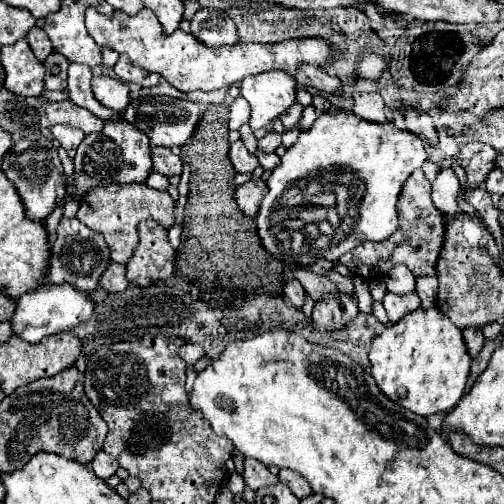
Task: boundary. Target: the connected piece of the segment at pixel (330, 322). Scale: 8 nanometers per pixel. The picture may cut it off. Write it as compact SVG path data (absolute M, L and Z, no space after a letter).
M338 292L336 296L324 296L314 304L314 326L318 330L344 328L358 312L358 298L354 294Z

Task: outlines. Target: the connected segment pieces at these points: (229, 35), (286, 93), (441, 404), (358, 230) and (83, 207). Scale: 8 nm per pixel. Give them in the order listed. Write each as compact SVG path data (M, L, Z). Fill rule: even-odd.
M202 8L190 20L190 32L202 40L206 46L224 46L236 44L240 40L238 28L232 18L216 8Z
M286 72L248 76L240 82L240 90L252 108L252 130L264 128L296 102L296 80Z
M434 306L426 310L418 308L388 326L374 338L370 350L372 376L380 390L396 404L420 416L446 412L458 404L470 376L470 362L462 330Z
M336 110L334 114L322 112L310 130L300 132L296 144L286 150L266 182L270 192L264 196L256 216L262 246L284 264L308 266L318 258L336 262L342 254L350 252L364 240L386 240L398 228L398 194L406 178L426 160L428 156L420 136L408 130L398 130L390 122L368 122L346 110ZM316 184L320 184L318 192L314 190Z
M108 184L108 188L94 188L80 198L80 210L76 218L84 222L90 230L102 232L110 252L112 262L126 264L136 248L136 226L140 220L156 220L162 228L170 228L174 224L174 200L168 192L152 190L146 184Z

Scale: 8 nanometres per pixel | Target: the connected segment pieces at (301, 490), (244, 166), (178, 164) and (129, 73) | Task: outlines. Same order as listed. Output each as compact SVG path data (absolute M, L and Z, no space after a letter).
M282 468L282 470L280 470L280 482L284 482L298 498L306 498L306 496L312 494L310 484L308 484L298 472L292 472L292 470L288 470L288 468Z
M242 140L230 144L230 160L236 172L252 172L258 166L258 158L246 150Z
M152 148L150 154L152 154L152 164L154 164L156 172L160 172L164 176L182 174L182 160L170 148Z
M120 56L120 60L114 66L114 72L122 82L136 82L140 86L156 86L160 80L158 74L152 74L152 72L146 72L142 68L132 66L128 56Z

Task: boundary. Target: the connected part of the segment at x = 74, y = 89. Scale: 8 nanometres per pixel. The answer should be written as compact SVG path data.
M70 64L68 68L68 90L70 90L70 100L86 110L90 110L94 116L102 118L102 120L118 120L120 116L116 112L112 112L110 108L104 108L94 96L92 96L92 88L90 88L90 80L92 80L92 70L88 66L82 64Z

